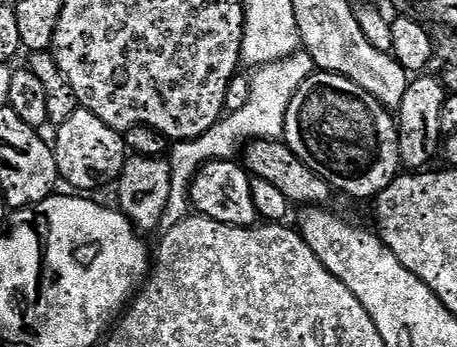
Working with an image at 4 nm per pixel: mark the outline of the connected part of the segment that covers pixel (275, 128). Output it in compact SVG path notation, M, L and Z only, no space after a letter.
M298 52L287 56L278 62L266 66L258 66L252 71L249 78L249 95L247 104L239 108L239 112L222 117L203 136L192 138L190 142L177 142L168 153L167 159L171 170L171 195L169 202L161 217L160 227L169 229L181 223L191 210L189 188L197 174L198 168L204 163L213 162L215 159L236 159L242 153L243 147L262 138L280 139L285 132L287 108L291 108L291 100L295 92L315 72L311 56Z

